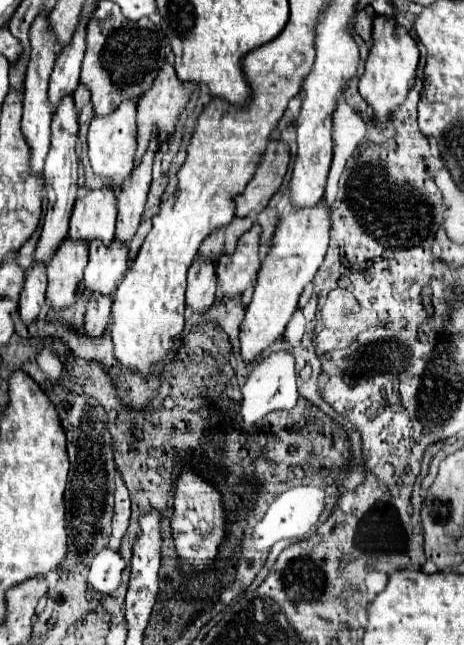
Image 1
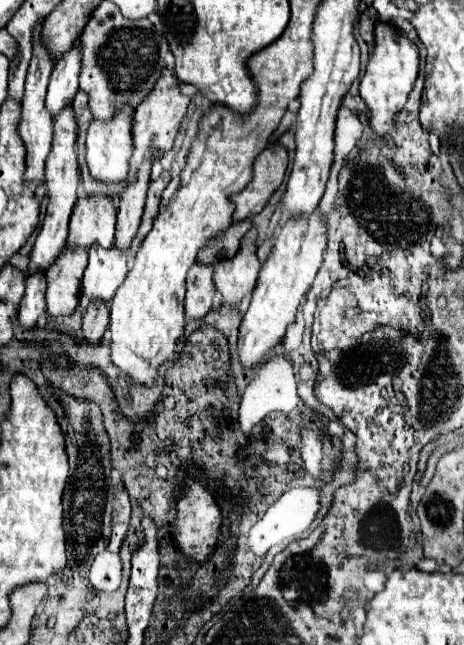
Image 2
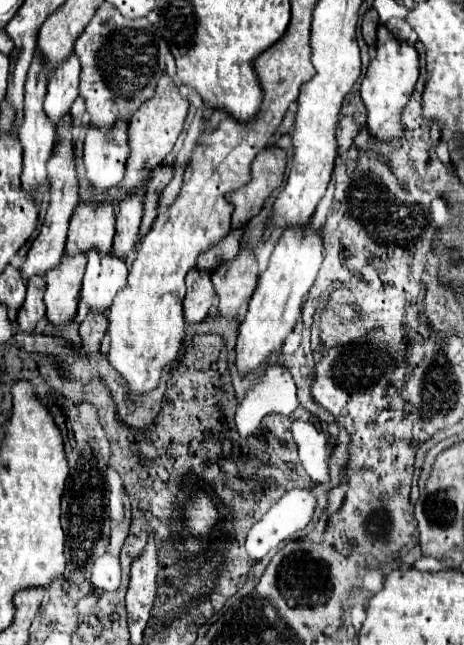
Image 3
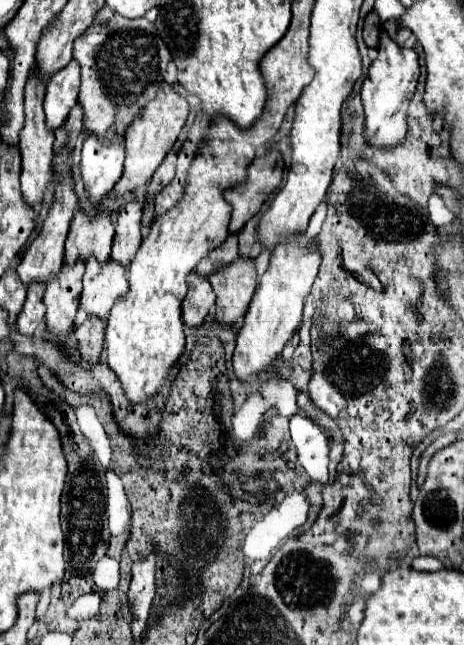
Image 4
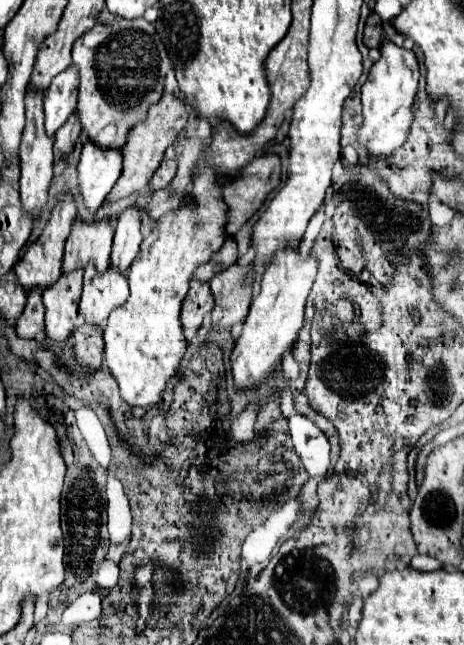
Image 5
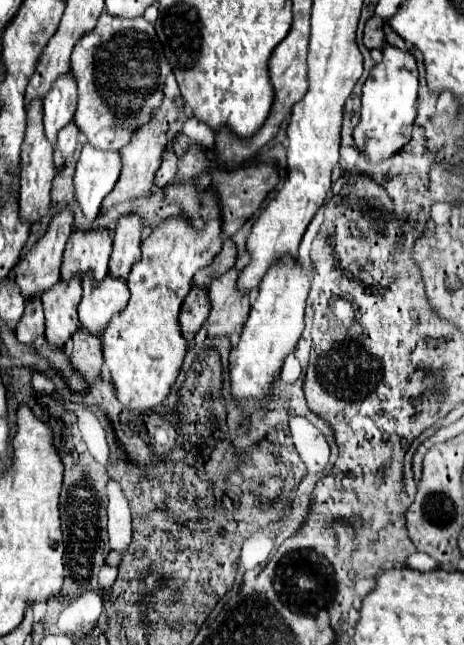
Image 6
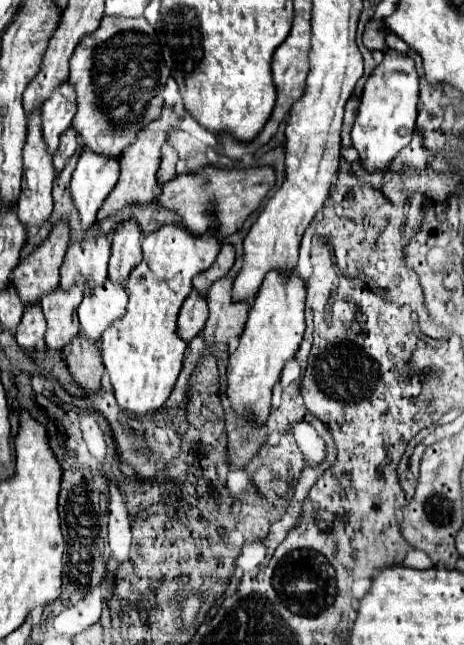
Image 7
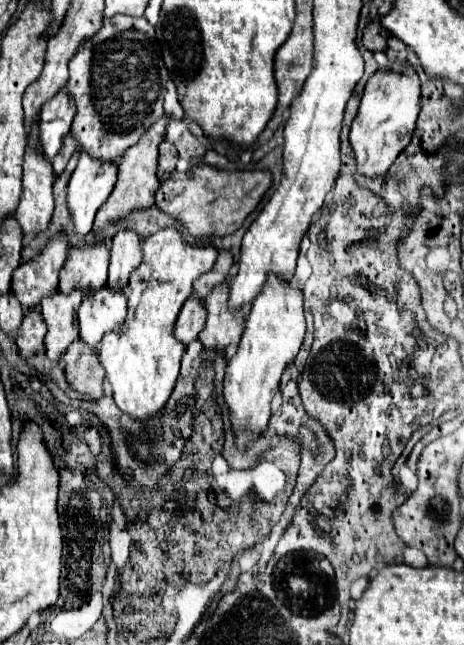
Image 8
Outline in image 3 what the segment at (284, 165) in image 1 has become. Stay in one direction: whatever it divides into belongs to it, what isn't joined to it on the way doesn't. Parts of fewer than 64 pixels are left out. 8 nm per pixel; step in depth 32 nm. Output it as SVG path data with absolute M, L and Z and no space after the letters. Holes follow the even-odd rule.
M276 146L262 150L254 158L250 182L226 194L226 200L234 206L232 230L244 226L252 216L256 216L262 210L264 200L272 194L272 190L276 190L282 184L284 170L286 170L286 154Z

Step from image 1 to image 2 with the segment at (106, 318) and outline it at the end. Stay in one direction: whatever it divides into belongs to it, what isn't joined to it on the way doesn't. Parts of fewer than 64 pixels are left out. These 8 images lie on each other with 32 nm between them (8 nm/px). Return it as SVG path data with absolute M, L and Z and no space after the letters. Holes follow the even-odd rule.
M94 304L88 306L88 312L82 320L82 338L86 344L96 346L108 328L108 308L96 308Z

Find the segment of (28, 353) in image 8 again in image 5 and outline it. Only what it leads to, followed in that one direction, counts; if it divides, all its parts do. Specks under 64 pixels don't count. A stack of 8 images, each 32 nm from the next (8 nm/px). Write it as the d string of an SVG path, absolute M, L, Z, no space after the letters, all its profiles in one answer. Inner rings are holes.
M30 292L26 308L16 322L16 334L22 340L34 340L38 332L44 328L44 304L42 304L42 292Z

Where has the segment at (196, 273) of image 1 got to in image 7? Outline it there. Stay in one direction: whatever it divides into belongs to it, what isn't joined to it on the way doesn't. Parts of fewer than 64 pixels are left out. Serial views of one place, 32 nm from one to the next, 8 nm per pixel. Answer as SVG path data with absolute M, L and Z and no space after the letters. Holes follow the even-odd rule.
M192 292L186 302L182 304L180 316L178 316L178 336L184 342L190 342L194 336L198 336L204 328L208 320L208 306L204 296L196 296L196 292Z

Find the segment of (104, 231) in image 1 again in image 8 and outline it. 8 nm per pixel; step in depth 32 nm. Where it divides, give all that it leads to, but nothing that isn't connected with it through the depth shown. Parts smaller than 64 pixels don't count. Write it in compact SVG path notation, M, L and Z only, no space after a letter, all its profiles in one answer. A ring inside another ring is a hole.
M104 244L70 248L68 260L60 270L60 292L70 294L72 290L82 290L86 294L104 288L108 278L108 258L110 254Z

